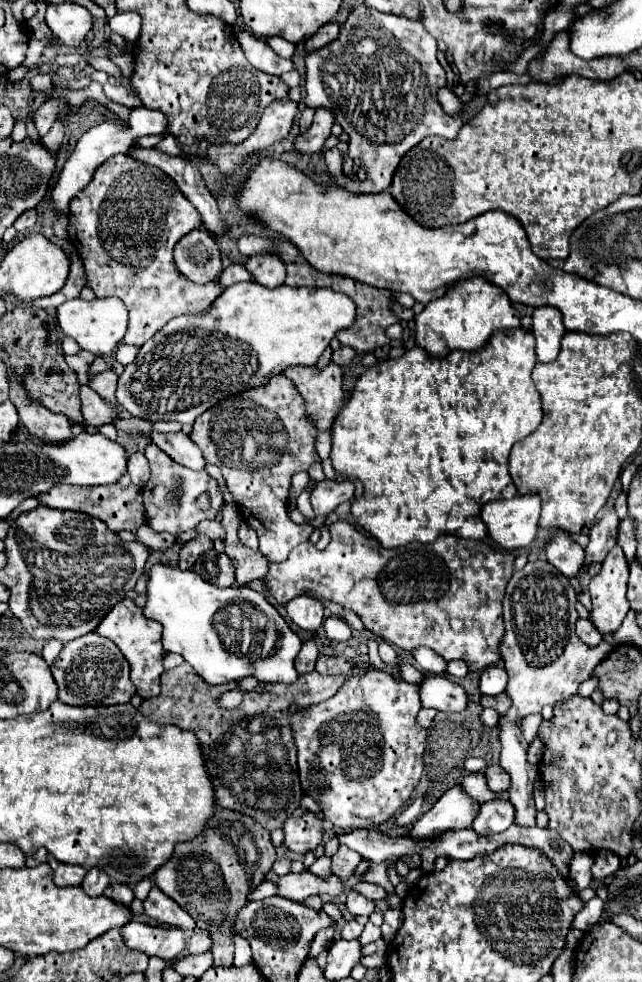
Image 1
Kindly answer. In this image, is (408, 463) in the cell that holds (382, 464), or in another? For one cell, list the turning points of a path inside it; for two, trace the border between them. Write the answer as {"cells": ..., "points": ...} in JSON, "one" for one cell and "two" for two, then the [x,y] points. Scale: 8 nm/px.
{"cells":"one","points":[[396,461]]}

